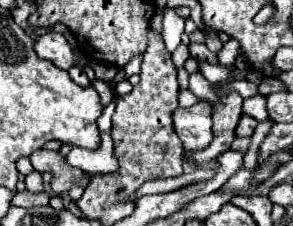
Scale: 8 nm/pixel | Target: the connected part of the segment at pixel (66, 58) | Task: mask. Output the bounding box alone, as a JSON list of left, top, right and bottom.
[35,32,75,70]

